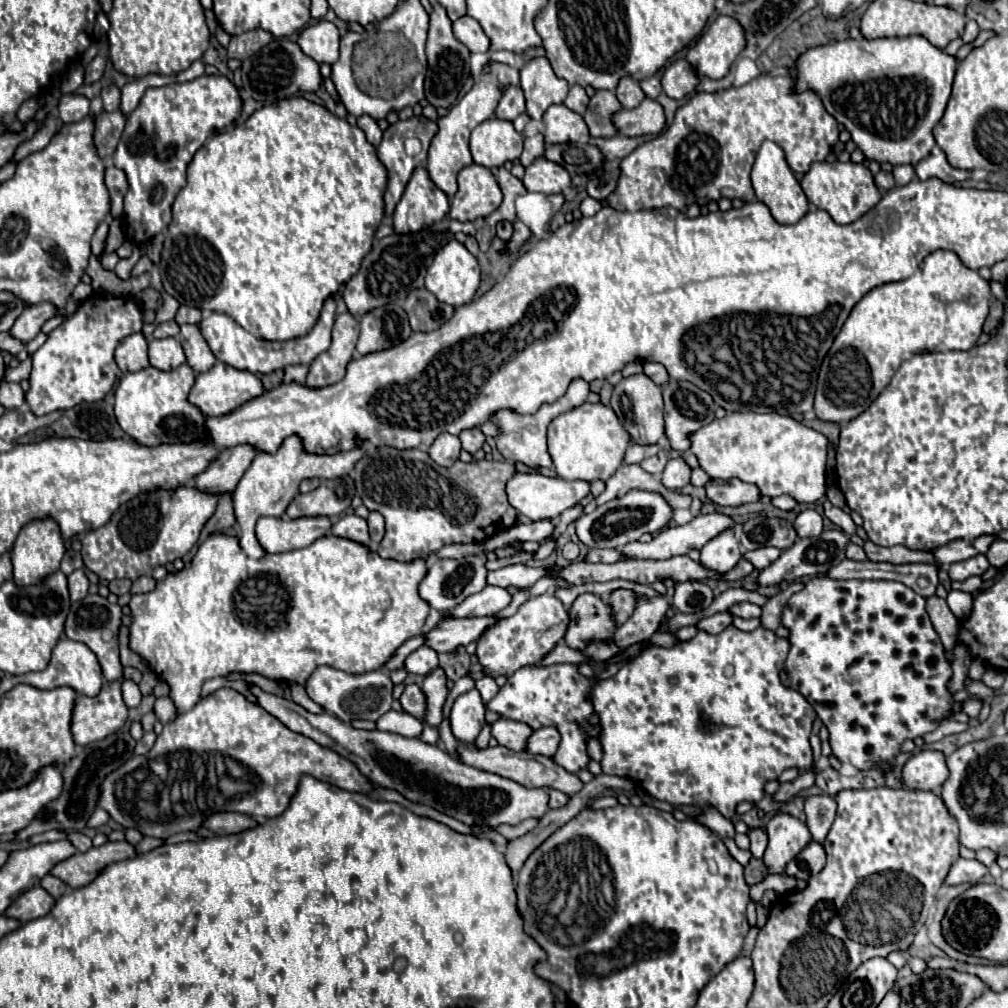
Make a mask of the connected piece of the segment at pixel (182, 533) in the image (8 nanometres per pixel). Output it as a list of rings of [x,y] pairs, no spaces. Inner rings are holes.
[[[193,485],[139,493],[139,497],[123,503],[107,525],[83,533],[83,563],[89,571],[107,581],[123,577],[135,581],[141,575],[149,575],[153,567],[183,557],[197,543],[203,525],[215,513],[217,501],[219,495],[201,491]]]

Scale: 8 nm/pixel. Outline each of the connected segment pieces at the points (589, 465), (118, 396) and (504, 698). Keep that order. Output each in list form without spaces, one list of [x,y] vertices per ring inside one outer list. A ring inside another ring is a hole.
[[[583,403],[559,417],[549,425],[547,433],[549,455],[557,467],[561,479],[583,479],[583,481],[607,481],[623,463],[625,449],[629,445],[627,431],[619,425],[615,411],[603,403]]]
[[[183,363],[177,369],[161,371],[155,367],[141,369],[137,373],[125,373],[115,389],[115,417],[121,429],[137,443],[177,445],[191,441],[207,441],[205,413],[187,401],[191,385],[195,383],[195,371]]]
[[[549,665],[549,667],[523,667],[517,669],[499,693],[487,703],[487,709],[515,721],[527,723],[531,729],[555,727],[561,733],[561,743],[555,753],[555,763],[563,769],[577,773],[589,763],[585,751],[587,735],[599,735],[599,719],[589,701],[591,681],[577,673],[575,665]]]

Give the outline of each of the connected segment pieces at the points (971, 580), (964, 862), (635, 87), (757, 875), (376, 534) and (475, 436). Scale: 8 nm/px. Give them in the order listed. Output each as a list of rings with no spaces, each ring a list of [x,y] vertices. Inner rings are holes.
[[[980,576],[969,577],[963,582],[952,581],[951,587],[955,590],[962,590],[968,593],[973,593],[977,591],[983,583],[983,580]]]
[[[959,857],[957,863],[951,867],[945,883],[947,885],[959,885],[959,883],[975,885],[987,873],[989,873],[989,869],[983,863],[979,863],[977,859],[963,859],[963,857]]]
[[[621,77],[615,93],[617,93],[619,103],[621,103],[625,109],[633,109],[633,107],[637,107],[637,105],[645,99],[645,93],[641,91],[639,83],[637,83],[633,77]]]
[[[751,857],[751,861],[745,865],[745,881],[747,885],[757,885],[767,877],[767,867],[763,865],[763,859]]]
[[[371,511],[371,513],[369,513],[369,517],[367,517],[367,523],[369,523],[371,547],[377,547],[377,545],[379,545],[379,541],[383,539],[383,533],[385,533],[385,521],[383,521],[383,515],[381,515],[381,513]]]
[[[475,427],[475,429],[465,429],[463,433],[459,433],[459,439],[461,439],[461,445],[465,451],[469,451],[471,455],[475,451],[479,451],[485,443],[485,435]]]

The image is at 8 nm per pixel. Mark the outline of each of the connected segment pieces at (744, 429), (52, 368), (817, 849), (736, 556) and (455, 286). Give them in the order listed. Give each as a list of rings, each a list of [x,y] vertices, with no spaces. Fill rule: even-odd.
[[[729,413],[725,415],[723,419],[715,419],[711,421],[711,425],[703,425],[703,429],[697,429],[695,433],[691,433],[691,451],[693,455],[697,457],[701,469],[711,477],[711,479],[741,479],[741,481],[747,481],[747,483],[753,483],[761,489],[761,495],[767,495],[767,497],[777,497],[777,495],[791,495],[795,497],[799,503],[815,503],[819,499],[823,499],[825,495],[825,461],[827,461],[827,437],[815,429],[809,429],[805,425],[801,425],[799,421],[787,417],[787,415],[777,415],[777,413]]]
[[[91,295],[81,301],[77,311],[63,319],[63,323],[47,335],[47,341],[31,357],[33,369],[29,375],[29,391],[25,393],[31,411],[35,415],[47,415],[71,409],[83,401],[103,399],[121,375],[113,361],[117,343],[131,333],[139,333],[141,327],[141,309],[131,297]]]
[[[811,841],[797,857],[793,857],[785,865],[785,873],[795,877],[795,879],[807,881],[809,877],[817,875],[823,867],[825,867],[825,851],[823,851],[823,847],[819,843]]]
[[[725,529],[719,533],[719,537],[713,537],[703,549],[701,549],[701,563],[707,569],[725,573],[737,565],[741,559],[741,545],[735,539],[735,529]]]
[[[453,239],[435,255],[425,275],[425,287],[441,303],[465,305],[479,287],[479,263],[463,243]]]

